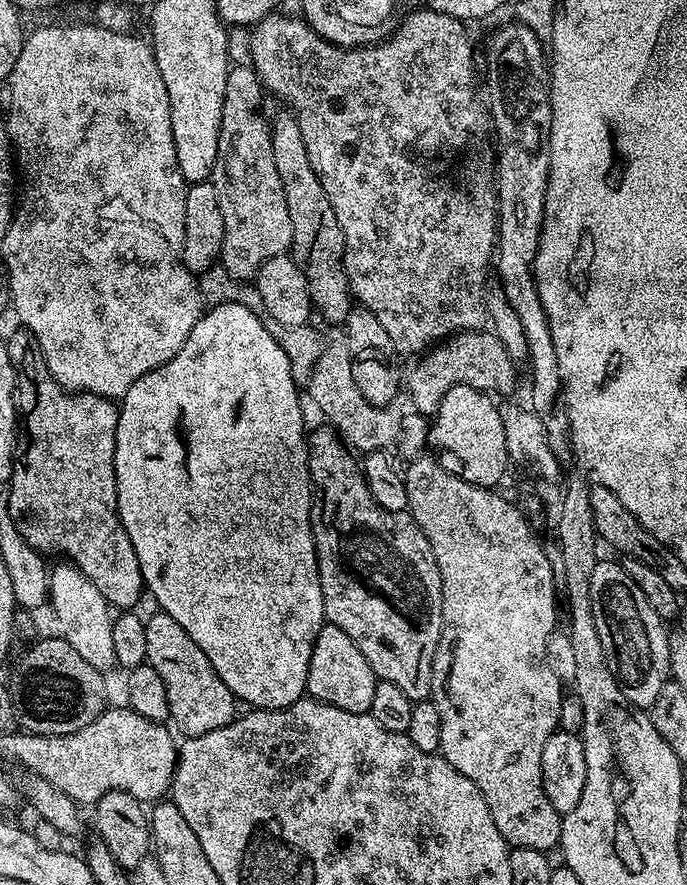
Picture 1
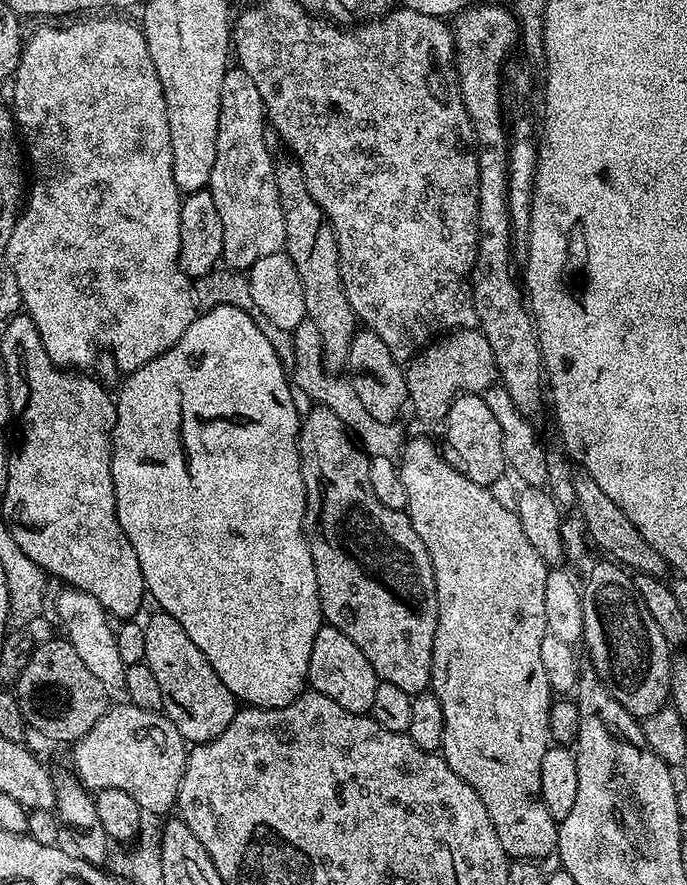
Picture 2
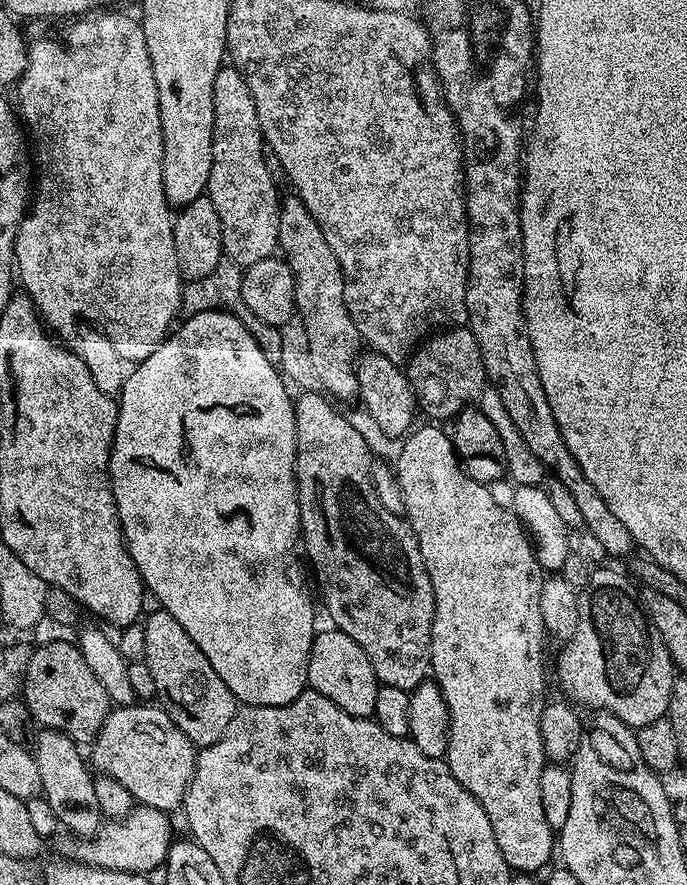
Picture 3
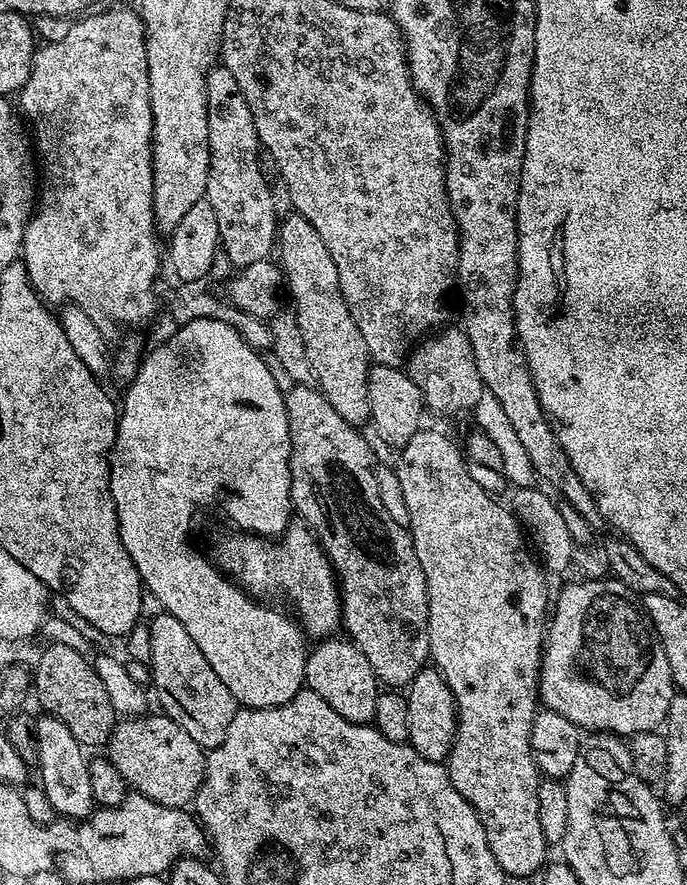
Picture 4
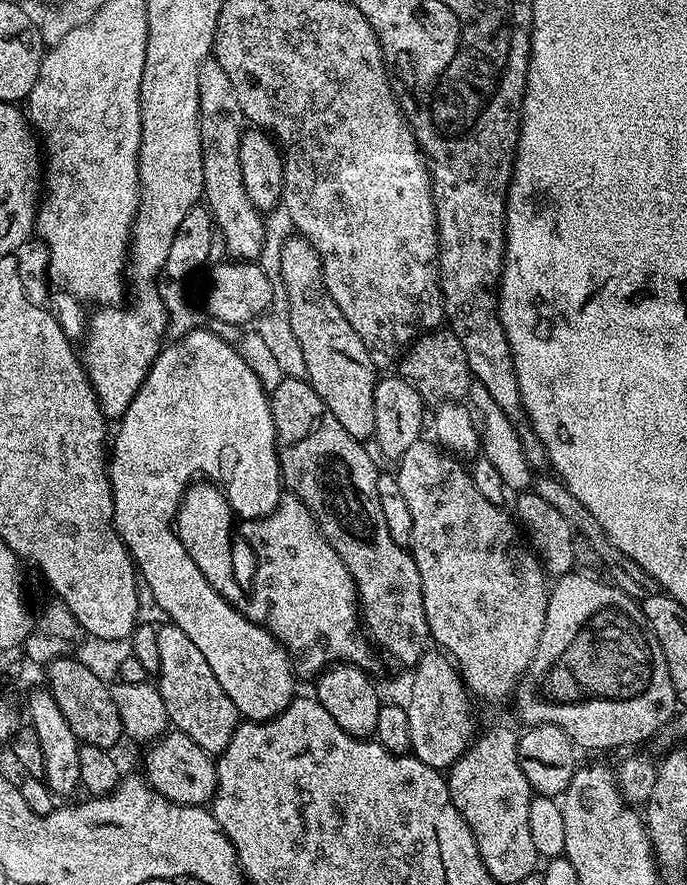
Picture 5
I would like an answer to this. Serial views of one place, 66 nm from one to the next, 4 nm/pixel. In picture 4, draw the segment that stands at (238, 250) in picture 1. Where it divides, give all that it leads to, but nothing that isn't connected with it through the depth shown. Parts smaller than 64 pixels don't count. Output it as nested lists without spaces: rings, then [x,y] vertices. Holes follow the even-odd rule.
[[[214,66],[208,72],[206,106],[210,170],[204,195],[210,206],[214,206],[214,214],[218,218],[220,246],[230,256],[233,269],[239,270],[273,255],[278,244],[276,201],[260,169],[262,149],[254,130],[250,106],[246,106],[246,98],[242,98],[242,90],[238,90],[234,74],[223,66]]]

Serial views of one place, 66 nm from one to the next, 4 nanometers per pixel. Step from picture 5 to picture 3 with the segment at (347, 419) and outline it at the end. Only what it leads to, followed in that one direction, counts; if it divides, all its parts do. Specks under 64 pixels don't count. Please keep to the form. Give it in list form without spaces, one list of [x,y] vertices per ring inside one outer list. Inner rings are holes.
[[[294,194],[285,195],[280,201],[278,238],[279,251],[296,279],[296,310],[306,326],[319,387],[337,401],[355,401],[360,395],[356,361],[362,355],[362,341],[358,326],[344,305],[344,272],[338,266],[338,258],[334,258],[334,250],[330,250],[330,242],[326,242],[326,234],[322,234],[322,226]]]

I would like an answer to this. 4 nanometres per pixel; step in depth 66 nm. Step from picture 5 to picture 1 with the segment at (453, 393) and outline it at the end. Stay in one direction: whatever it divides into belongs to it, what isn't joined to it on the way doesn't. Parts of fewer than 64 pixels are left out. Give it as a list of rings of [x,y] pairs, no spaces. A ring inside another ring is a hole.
[[[490,330],[457,332],[455,336],[447,337],[427,349],[417,360],[420,361],[406,372],[406,396],[408,392],[413,406],[425,418],[435,416],[446,390],[456,384],[474,386],[479,392],[497,397],[508,396],[516,388],[517,361],[506,354],[506,346],[502,346],[502,342],[498,342]]]

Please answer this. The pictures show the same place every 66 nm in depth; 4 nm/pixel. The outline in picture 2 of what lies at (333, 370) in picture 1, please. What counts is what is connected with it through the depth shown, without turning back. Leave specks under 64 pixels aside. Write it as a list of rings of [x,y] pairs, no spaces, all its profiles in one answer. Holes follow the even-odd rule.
[[[304,319],[291,333],[294,346],[294,371],[296,371],[294,383],[302,386],[302,390],[306,390],[313,405],[334,410],[334,414],[338,414],[340,421],[348,427],[348,431],[359,441],[369,457],[377,456],[399,461],[406,443],[406,435],[404,436],[403,430],[399,428],[399,423],[378,422],[378,418],[373,418],[367,412],[366,406],[362,406],[362,398],[358,398],[358,394],[354,394],[351,379],[345,378],[343,375],[340,377],[340,374],[326,367],[318,326],[314,326],[312,320]]]

